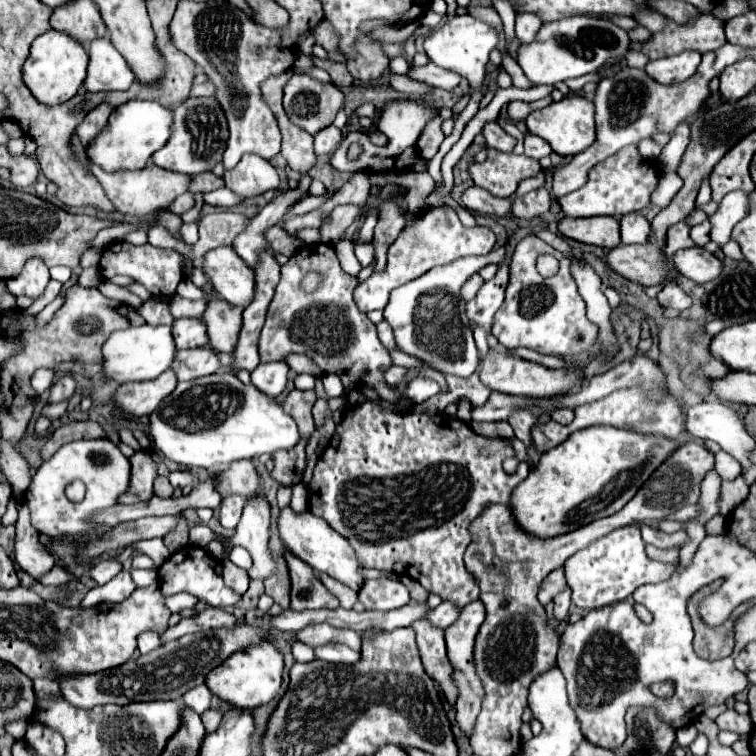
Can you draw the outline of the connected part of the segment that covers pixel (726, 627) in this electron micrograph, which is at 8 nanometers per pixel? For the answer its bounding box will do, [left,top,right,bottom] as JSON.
[692,620,734,660]

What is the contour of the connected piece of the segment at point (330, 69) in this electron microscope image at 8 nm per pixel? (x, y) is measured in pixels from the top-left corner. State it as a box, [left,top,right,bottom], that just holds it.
[312,58,354,86]

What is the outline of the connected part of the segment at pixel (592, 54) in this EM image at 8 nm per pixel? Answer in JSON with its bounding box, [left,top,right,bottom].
[518,16,628,84]

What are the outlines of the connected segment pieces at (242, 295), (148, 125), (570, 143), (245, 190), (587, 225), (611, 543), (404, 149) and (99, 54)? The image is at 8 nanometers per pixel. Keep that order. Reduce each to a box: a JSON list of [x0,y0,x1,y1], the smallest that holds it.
[[204,246,254,308],[88,100,172,170],[526,92,596,156],[222,154,280,198],[558,216,620,248],[564,526,676,610],[332,100,438,172],[84,36,136,92]]

